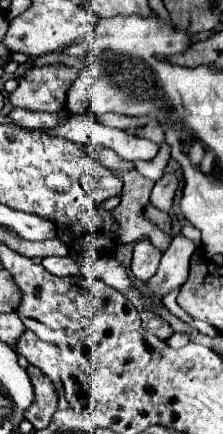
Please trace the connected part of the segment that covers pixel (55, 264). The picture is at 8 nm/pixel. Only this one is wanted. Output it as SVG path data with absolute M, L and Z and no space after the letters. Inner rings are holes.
M48 256L43 258L43 268L59 277L74 277L78 274L78 266L69 257Z

